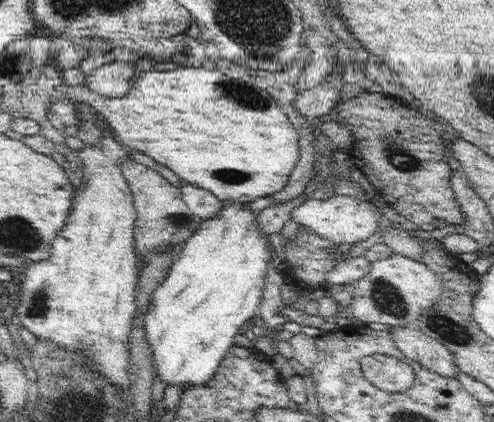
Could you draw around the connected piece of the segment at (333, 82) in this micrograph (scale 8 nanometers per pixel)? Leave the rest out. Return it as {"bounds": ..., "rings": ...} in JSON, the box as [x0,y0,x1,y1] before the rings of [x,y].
{"bounds":[296,70,347,124],"rings":[[[342,70],[331,71],[316,87],[297,95],[296,106],[306,115],[310,123],[313,124],[318,117],[329,114],[338,105],[340,87],[347,84],[344,75]]]}

